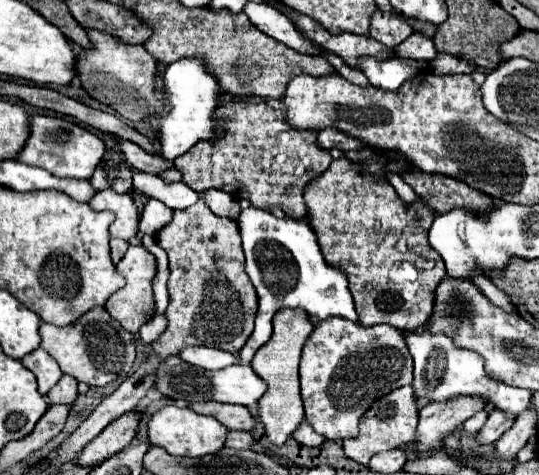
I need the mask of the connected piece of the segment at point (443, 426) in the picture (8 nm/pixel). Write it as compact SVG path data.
M456 396L448 402L430 402L420 410L418 420L418 440L416 446L420 452L440 448L442 438L464 424L472 414L486 408L482 396Z

